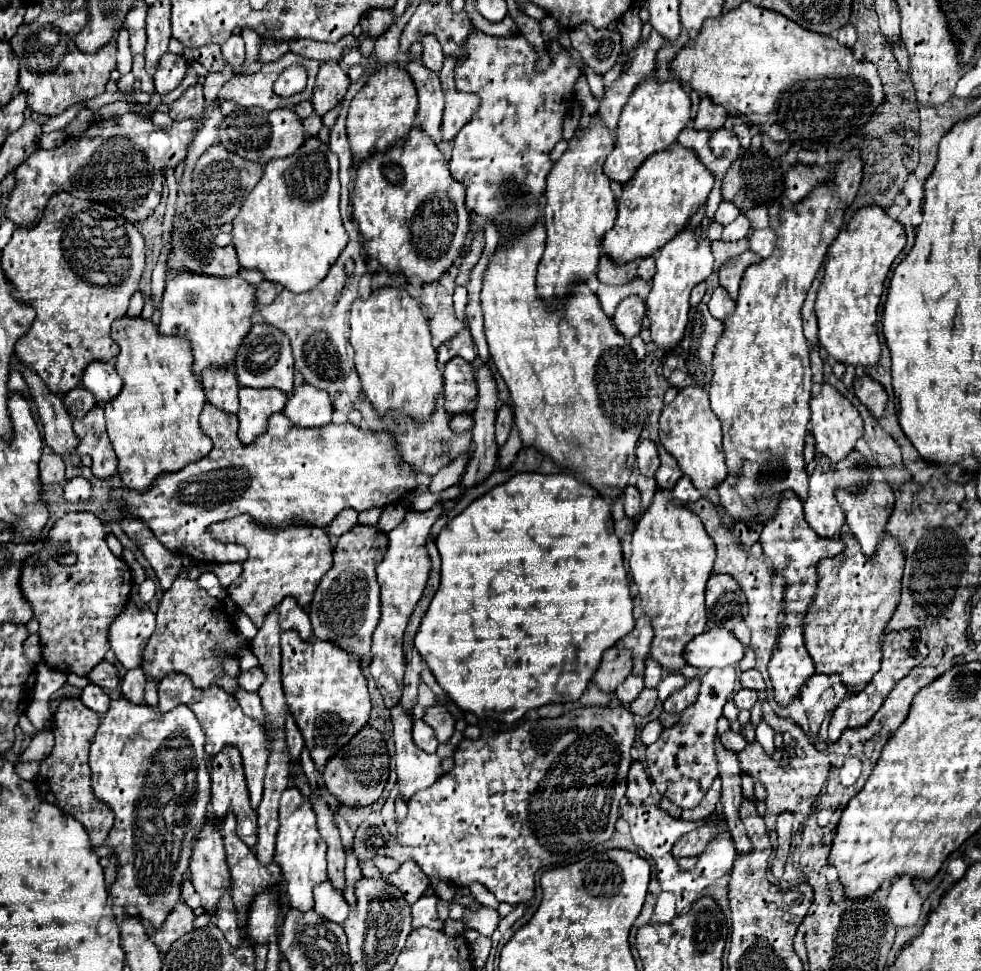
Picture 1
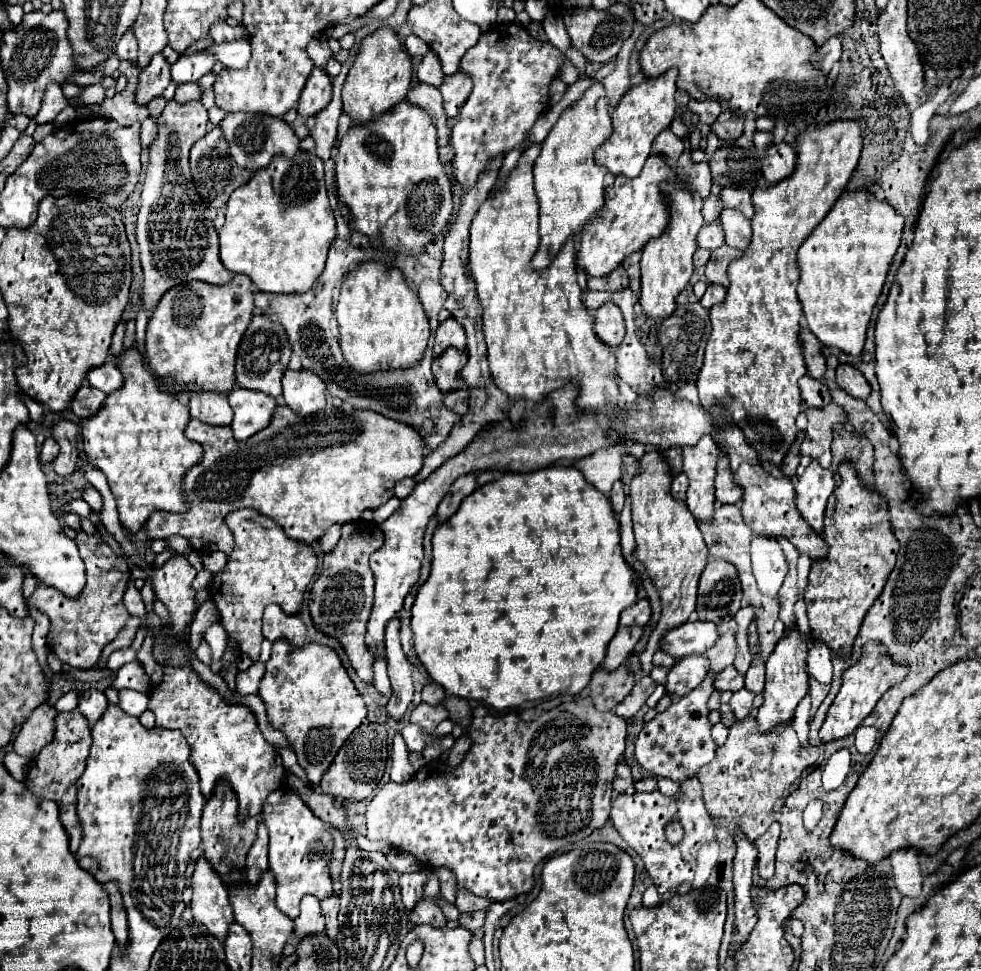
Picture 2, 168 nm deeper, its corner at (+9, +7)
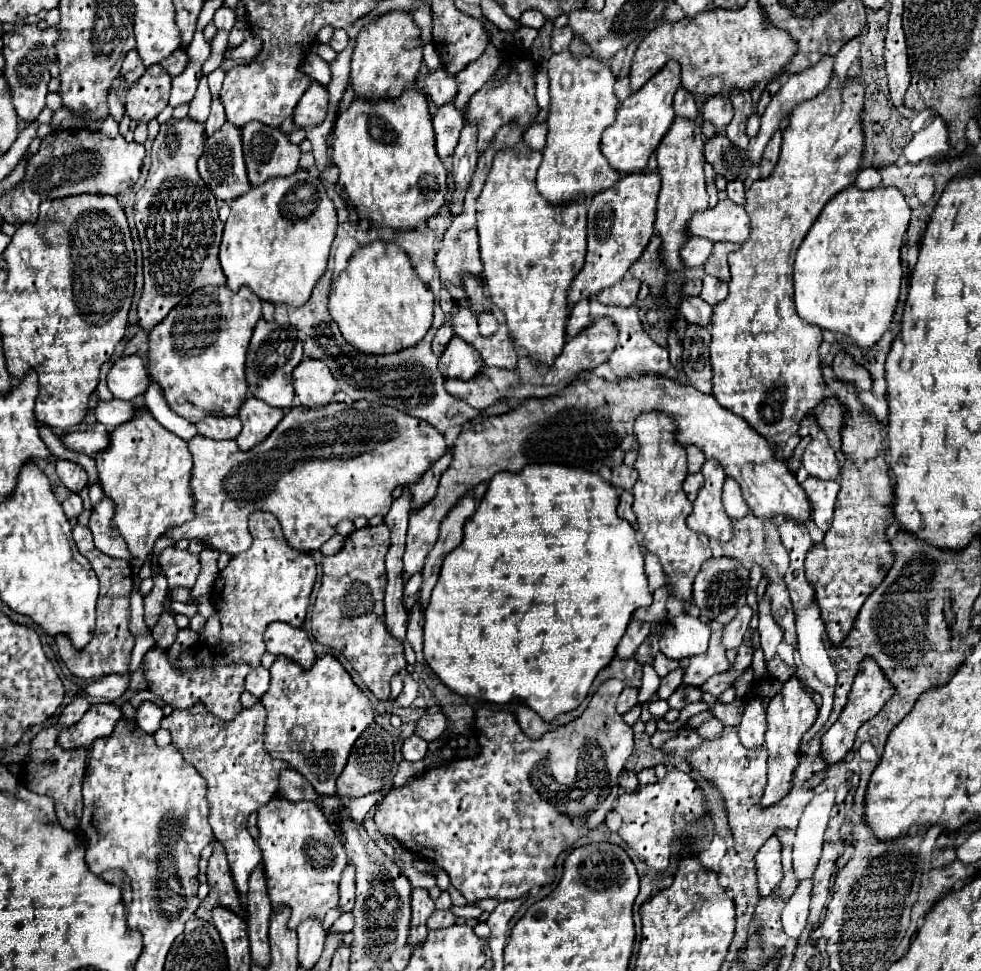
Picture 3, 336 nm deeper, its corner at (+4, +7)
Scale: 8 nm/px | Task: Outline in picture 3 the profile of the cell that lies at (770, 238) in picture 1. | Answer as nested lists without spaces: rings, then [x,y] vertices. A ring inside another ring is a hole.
[[[725,199],[719,201],[713,209],[693,215],[689,221],[689,233],[713,241],[745,243],[751,233],[751,221],[741,205]]]

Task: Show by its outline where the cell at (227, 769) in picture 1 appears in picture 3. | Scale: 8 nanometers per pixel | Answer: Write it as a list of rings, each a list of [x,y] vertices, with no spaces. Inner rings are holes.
[[[213,839],[213,855],[209,857],[209,867],[207,867],[207,885],[209,885],[209,895],[201,901],[199,909],[195,911],[195,917],[209,921],[211,919],[211,909],[221,903],[223,907],[231,909],[233,913],[241,913],[243,905],[239,899],[239,891],[233,883],[233,875],[229,871],[229,863],[225,859],[225,847]]]

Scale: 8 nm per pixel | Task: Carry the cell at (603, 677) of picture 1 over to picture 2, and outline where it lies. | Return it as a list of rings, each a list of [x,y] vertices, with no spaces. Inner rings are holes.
[[[630,625],[628,629],[620,629],[608,645],[608,653],[604,657],[602,667],[608,671],[614,671],[618,665],[622,665],[632,655],[632,649],[640,637],[642,637],[640,625]]]

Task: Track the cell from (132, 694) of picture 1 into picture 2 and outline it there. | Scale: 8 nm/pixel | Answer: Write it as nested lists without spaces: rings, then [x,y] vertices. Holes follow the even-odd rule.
[[[122,689],[120,691],[120,707],[124,711],[128,711],[128,715],[140,717],[148,709],[148,697],[146,697],[146,693],[140,693],[140,691]]]

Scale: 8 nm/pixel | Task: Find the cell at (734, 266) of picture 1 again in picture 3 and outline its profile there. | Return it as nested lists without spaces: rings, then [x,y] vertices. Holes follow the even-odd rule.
[[[715,243],[711,257],[705,261],[705,273],[713,275],[721,281],[729,281],[729,265],[727,265],[727,255],[733,251],[739,251],[741,245],[739,243]]]

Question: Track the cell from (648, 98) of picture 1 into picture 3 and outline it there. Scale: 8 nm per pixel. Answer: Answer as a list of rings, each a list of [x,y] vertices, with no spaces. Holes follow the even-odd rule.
[[[669,61],[655,77],[651,77],[639,91],[635,91],[619,105],[615,123],[601,137],[601,153],[613,169],[621,173],[637,173],[645,169],[649,155],[659,147],[661,139],[665,137],[675,119],[673,97],[679,85],[681,67],[677,61]]]

